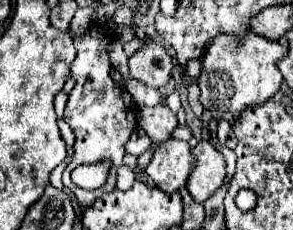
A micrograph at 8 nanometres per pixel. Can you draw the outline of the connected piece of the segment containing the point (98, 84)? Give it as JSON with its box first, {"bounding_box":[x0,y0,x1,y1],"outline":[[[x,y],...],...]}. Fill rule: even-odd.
{"bounding_box":[64,29,138,207],"outline":[[[90,29],[86,35],[74,37],[74,45],[76,45],[76,59],[72,63],[72,77],[76,79],[76,85],[68,95],[64,121],[74,131],[76,143],[74,143],[72,161],[64,169],[64,187],[68,187],[76,195],[76,201],[82,207],[90,207],[100,195],[104,195],[104,191],[110,193],[116,189],[116,169],[122,165],[122,157],[126,153],[124,145],[130,139],[130,133],[134,131],[138,123],[138,107],[128,95],[128,91],[116,85],[110,77],[112,65],[110,65],[108,51],[106,51],[110,45],[108,33],[104,33],[102,29]],[[104,159],[112,161],[112,169],[110,169],[110,175],[104,187],[96,191],[84,191],[72,183],[70,173],[74,167],[84,165],[84,163],[104,161]]]}

